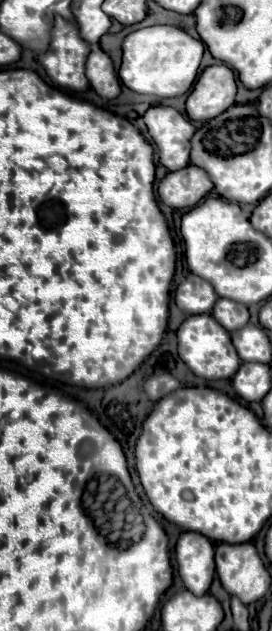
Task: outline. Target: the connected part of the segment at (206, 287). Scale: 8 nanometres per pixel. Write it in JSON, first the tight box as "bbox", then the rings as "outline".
{"bbox":[174,273,218,315],"outline":[[[188,273],[188,277],[176,287],[176,293],[174,293],[176,305],[188,315],[210,313],[216,299],[218,297],[216,297],[212,285],[208,281],[204,281],[202,277],[196,277],[194,273]]]}

